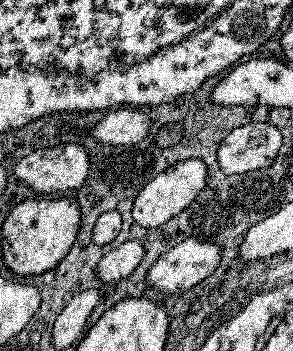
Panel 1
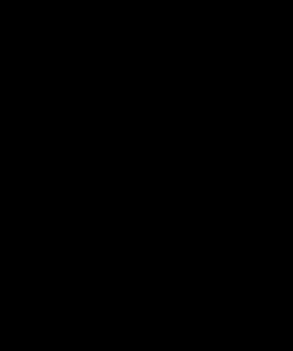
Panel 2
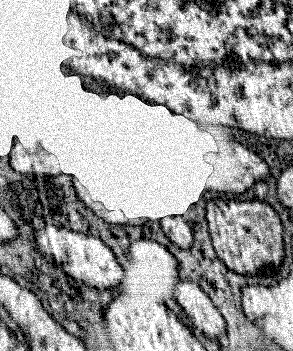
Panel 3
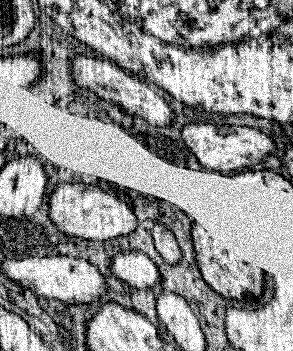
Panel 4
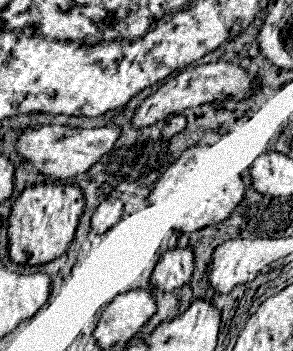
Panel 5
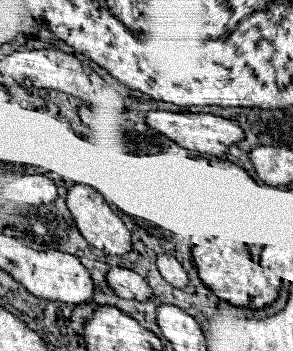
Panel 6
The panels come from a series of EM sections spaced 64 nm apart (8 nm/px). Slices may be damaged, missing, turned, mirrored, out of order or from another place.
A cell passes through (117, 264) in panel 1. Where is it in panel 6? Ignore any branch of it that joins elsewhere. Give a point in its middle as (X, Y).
(128, 285)

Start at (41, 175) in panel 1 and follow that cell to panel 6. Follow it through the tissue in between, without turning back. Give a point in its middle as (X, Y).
(204, 132)

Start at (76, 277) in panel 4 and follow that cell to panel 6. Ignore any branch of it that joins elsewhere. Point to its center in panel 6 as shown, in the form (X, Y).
(58, 278)

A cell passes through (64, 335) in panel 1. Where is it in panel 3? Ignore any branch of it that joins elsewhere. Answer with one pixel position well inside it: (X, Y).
(198, 307)

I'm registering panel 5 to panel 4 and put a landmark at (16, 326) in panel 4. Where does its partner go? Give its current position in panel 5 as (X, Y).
(267, 307)

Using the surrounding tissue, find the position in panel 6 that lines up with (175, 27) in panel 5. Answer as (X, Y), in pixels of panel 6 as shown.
(94, 15)

